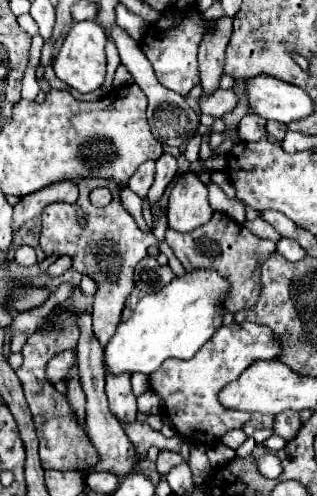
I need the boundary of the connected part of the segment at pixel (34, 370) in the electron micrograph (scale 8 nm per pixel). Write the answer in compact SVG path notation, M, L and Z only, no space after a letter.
M64 308L64 314L54 314L48 316L38 330L28 336L24 348L22 348L22 356L24 356L24 364L16 370L16 376L20 378L22 386L24 386L24 396L26 402L30 406L30 412L34 416L34 424L36 424L36 434L40 440L40 462L42 468L54 468L54 470L90 470L96 466L98 462L98 454L96 448L92 446L90 438L86 436L86 430L80 430L80 426L76 426L76 420L72 418L72 410L68 410L68 402L64 402L64 396L58 394L54 390L54 386L50 382L46 382L46 374L44 374L44 366L48 362L48 358L52 358L52 354L64 352L64 350L72 350L78 342L78 310L74 308Z

